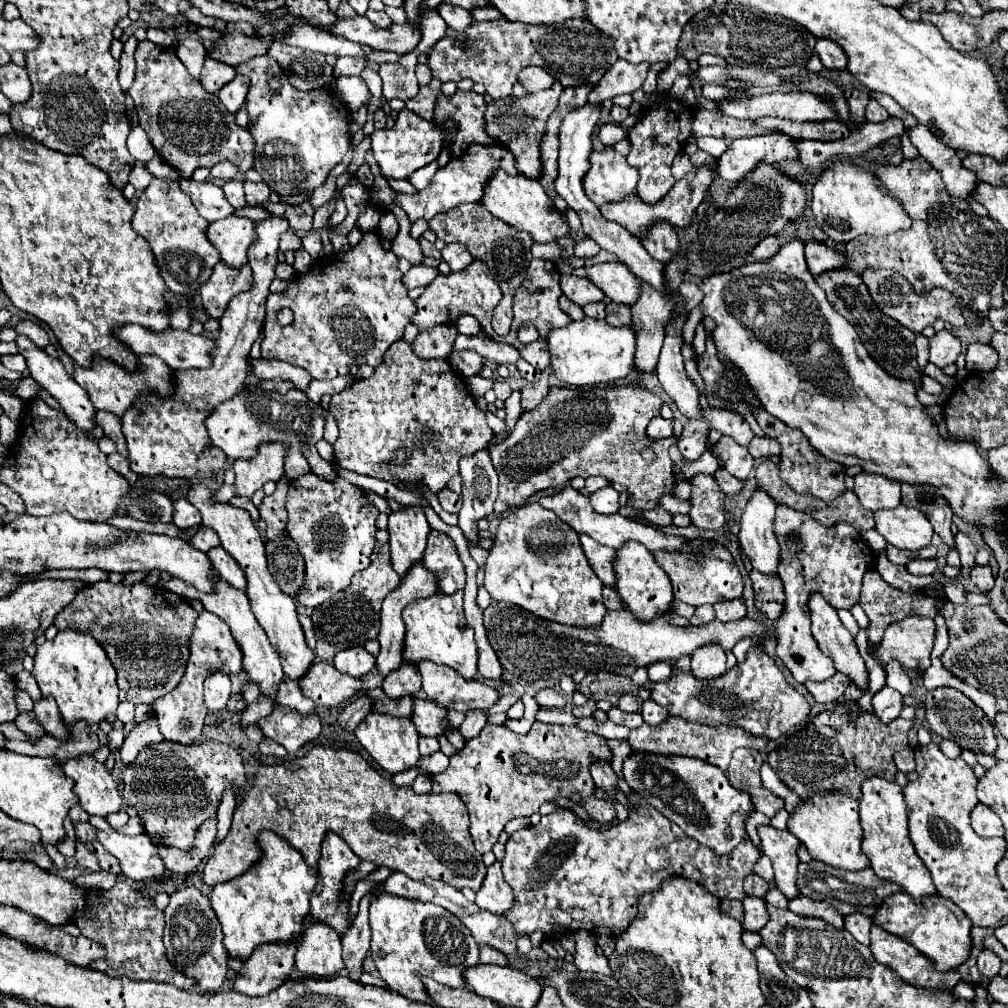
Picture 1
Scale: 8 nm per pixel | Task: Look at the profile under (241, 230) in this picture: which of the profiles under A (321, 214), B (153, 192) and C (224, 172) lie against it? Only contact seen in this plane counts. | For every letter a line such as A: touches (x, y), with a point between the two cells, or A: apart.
A: apart
B: touches (212, 243)
C: apart

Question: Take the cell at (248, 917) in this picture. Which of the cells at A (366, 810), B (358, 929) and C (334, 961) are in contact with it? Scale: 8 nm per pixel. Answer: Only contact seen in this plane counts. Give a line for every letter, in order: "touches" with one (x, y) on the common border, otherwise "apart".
A: touches (262, 855)
B: apart
C: touches (301, 935)

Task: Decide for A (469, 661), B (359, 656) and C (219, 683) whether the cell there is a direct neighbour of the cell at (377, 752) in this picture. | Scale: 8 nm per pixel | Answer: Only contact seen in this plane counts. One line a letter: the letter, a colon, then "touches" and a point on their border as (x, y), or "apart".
A: apart
B: apart
C: apart

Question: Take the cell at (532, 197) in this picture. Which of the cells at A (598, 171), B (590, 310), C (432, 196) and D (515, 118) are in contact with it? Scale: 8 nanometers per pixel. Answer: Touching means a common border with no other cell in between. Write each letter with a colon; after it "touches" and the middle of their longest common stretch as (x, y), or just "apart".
A: apart
B: apart
C: touches (492, 176)
D: touches (526, 175)

